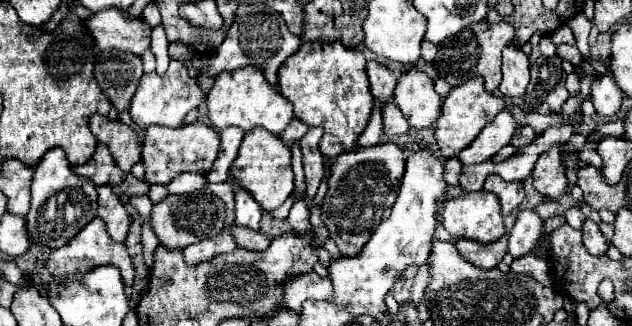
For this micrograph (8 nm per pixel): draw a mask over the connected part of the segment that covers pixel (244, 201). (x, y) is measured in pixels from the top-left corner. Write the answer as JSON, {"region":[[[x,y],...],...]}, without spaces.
{"region":[[[229,176],[229,182],[235,188],[235,202],[237,202],[237,208],[235,208],[237,210],[235,224],[247,226],[251,230],[259,230],[259,222],[261,222],[261,216],[263,216],[259,204],[255,204],[255,200],[251,200],[251,196],[247,192],[243,192],[235,184],[235,180],[231,180],[231,176]]]}

